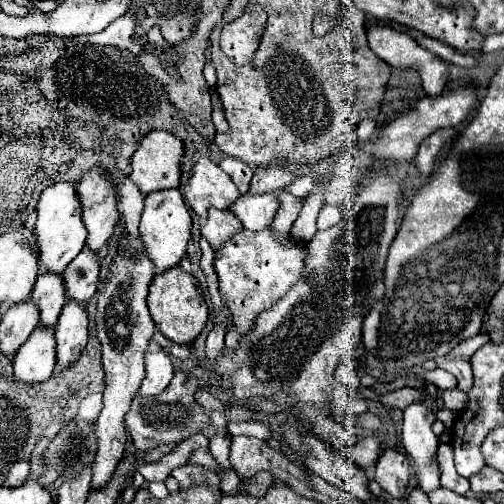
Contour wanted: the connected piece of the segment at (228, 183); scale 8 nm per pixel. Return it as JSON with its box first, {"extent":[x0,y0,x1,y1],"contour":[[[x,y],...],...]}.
{"extent":[185,157,239,217],"contour":[[[209,157],[197,159],[193,177],[189,179],[189,189],[185,193],[187,203],[197,215],[207,217],[209,207],[229,209],[229,205],[235,203],[237,197],[239,191],[235,183],[225,171],[221,171],[217,163],[213,163]]]}

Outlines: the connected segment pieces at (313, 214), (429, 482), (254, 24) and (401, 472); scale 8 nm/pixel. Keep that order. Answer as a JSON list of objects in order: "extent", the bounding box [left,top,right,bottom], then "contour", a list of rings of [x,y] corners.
[{"extent":[291,193,323,243],"contour":[[[319,193],[307,197],[307,201],[305,201],[305,205],[303,205],[299,217],[295,219],[293,229],[291,229],[291,237],[295,241],[307,243],[307,241],[313,239],[313,235],[317,233],[315,221],[317,221],[317,213],[319,213],[321,207],[323,207],[323,197]]]},{"extent":[403,401,439,493],"contour":[[[421,401],[411,403],[403,411],[403,447],[407,455],[413,459],[417,469],[417,485],[431,493],[433,489],[439,489],[439,463],[437,459],[437,435],[431,431],[431,425],[435,421],[435,413]]]},{"extent":[221,5,267,65],"contour":[[[249,5],[243,15],[221,31],[221,48],[223,53],[235,65],[247,65],[253,59],[253,53],[259,47],[267,17],[263,7]]]},{"extent":[375,449,409,499],"contour":[[[387,449],[375,465],[375,481],[393,499],[403,499],[409,485],[409,459],[401,451]]]}]

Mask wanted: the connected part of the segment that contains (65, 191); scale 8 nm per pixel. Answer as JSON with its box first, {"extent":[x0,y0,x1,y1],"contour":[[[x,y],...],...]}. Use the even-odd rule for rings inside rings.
{"extent":[35,181,85,273],"contour":[[[59,181],[49,185],[37,203],[37,223],[35,223],[35,237],[39,247],[39,263],[43,271],[63,273],[77,257],[77,253],[85,247],[85,223],[81,221],[81,201],[77,199],[77,183]]]}

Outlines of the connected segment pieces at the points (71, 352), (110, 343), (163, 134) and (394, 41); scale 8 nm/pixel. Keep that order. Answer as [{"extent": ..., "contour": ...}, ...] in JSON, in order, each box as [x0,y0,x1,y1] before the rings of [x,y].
[{"extent":[55,301,89,367],"contour":[[[67,301],[61,317],[55,325],[57,339],[57,363],[67,367],[75,363],[89,339],[89,319],[87,309],[77,301]]]},{"extent":[91,237,155,491],"contour":[[[127,237],[121,241],[119,255],[113,263],[111,281],[99,291],[97,303],[97,337],[103,345],[103,369],[105,369],[105,391],[103,391],[103,411],[97,419],[97,437],[99,437],[99,451],[93,465],[93,481],[91,491],[99,491],[111,481],[115,467],[125,457],[125,415],[135,393],[141,387],[145,377],[145,353],[149,349],[149,341],[155,331],[155,321],[147,309],[147,289],[153,279],[153,263],[147,257],[145,245],[141,239],[129,241]]]},{"extent":[129,131,185,193],"contour":[[[151,131],[141,145],[137,147],[133,159],[131,159],[131,175],[129,179],[143,191],[143,193],[151,193],[151,191],[161,191],[161,189],[171,189],[171,187],[179,187],[181,183],[181,157],[185,153],[183,141],[179,141],[179,137],[167,133],[167,131]]]},{"extent":[367,21,449,95],"contour":[[[375,21],[373,27],[367,27],[367,39],[369,39],[371,51],[383,61],[387,61],[391,67],[415,69],[423,79],[423,89],[427,95],[439,95],[443,91],[443,87],[449,80],[449,65],[443,59],[439,59],[435,53],[423,51],[423,47],[411,35],[399,29],[393,29],[391,25],[383,25],[381,21]]]}]

